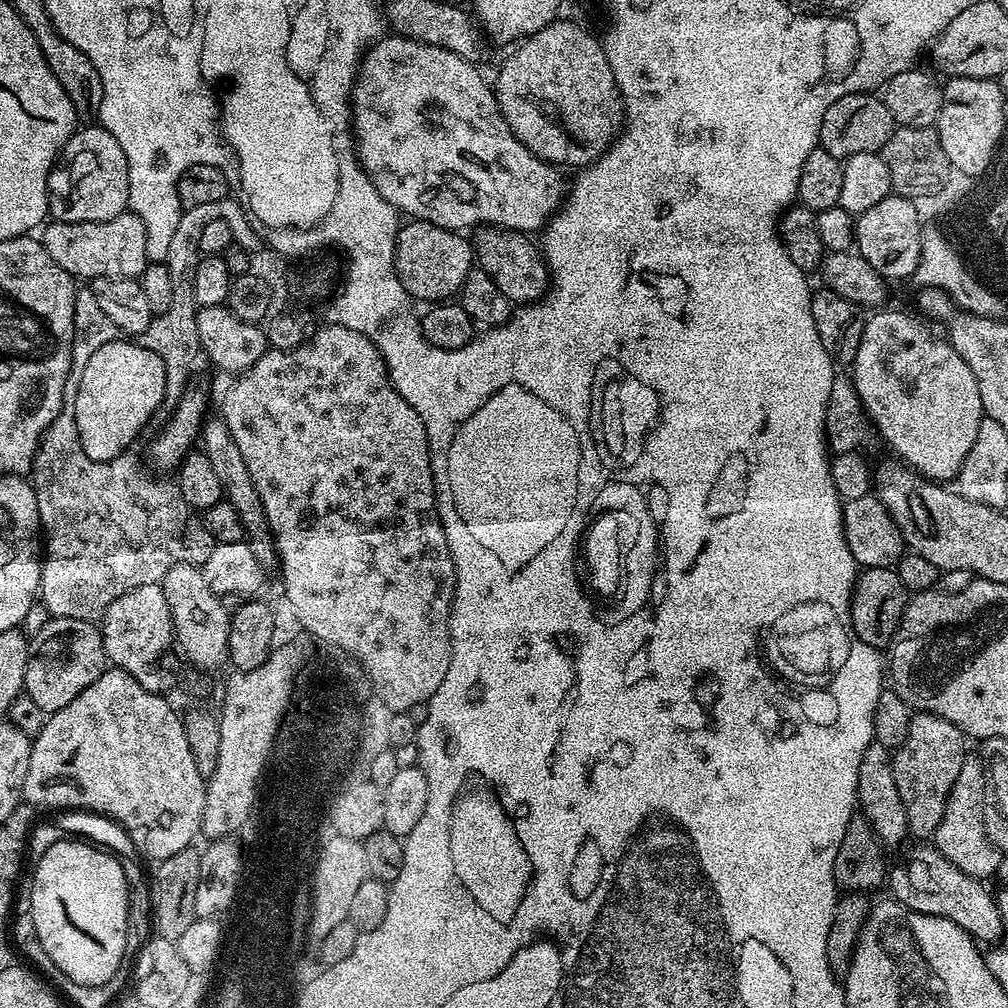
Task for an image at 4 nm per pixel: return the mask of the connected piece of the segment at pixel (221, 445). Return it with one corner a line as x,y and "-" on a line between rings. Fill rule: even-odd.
205,419
202,425
202,451
206,454
206,458
210,458
210,466
214,469
218,482
222,482
224,499
230,502
230,506
234,506
234,510
238,510
242,518
244,535
250,550
254,550
254,558
258,558
258,562
266,570
275,569
278,564
276,542
272,539
272,532
268,529
268,519
264,513
260,495
254,486
250,470
246,466
246,458
242,458
242,450
238,450
223,419

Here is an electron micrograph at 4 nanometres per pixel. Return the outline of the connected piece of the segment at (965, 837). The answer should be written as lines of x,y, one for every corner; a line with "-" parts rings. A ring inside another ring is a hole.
976,754
965,755
962,770
958,770
958,778
954,781
954,790
950,790
950,798
946,798
946,814
942,814
942,822
938,822
934,837
935,848
947,860
954,862
958,870
982,881
987,881
988,876
996,876
1002,855
1000,849
995,848
988,839
988,831
984,828
985,791
986,769
983,759

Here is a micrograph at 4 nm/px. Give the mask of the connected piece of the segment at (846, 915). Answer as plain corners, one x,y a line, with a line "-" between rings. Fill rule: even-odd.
853,814
846,826
846,834
842,834
842,846
838,846
838,854
834,858
834,878
837,889
852,892
849,896
841,895
836,901
834,922
830,926
830,938
826,938
826,958
833,972
847,973
848,963
856,949
860,931
868,917
870,900
859,896
856,892
872,892
875,888
885,887
886,864
884,868
885,849
880,839
874,834
870,822
863,814

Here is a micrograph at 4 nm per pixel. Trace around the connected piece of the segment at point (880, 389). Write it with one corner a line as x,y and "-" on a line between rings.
876,310
871,313
865,319
864,322
864,329
862,330
862,342
858,346
858,354
856,355
856,360
854,363
850,365
850,375
852,377
852,383
855,384
856,386
856,393
860,395
860,401
863,402
864,404
864,410
868,414
868,419
871,421
871,423
874,425
875,431
878,433
880,432
880,436
882,439
885,440
886,443
889,444
890,447
893,448
895,455
899,457
903,463
907,464
909,468
912,469
913,472
918,472
920,473
921,476
924,477
925,480
935,480
937,482
952,482
955,481
956,476
960,472
960,467
962,466
962,462
966,462
966,454
970,454
970,446
974,446
974,438
978,438
978,430
980,429
980,423
984,420
985,414
984,414
984,407
982,406
982,394
978,394
978,382
974,378
973,372
970,370
970,366
966,366
966,362
962,357
958,355
952,348
951,343
947,339
944,340
939,340
938,337
935,336
934,333
931,332
930,329
927,328
926,325
923,324
925,321
923,319
920,320
915,320
914,317
912,316
907,316
906,313
904,312
880,312
884,310

